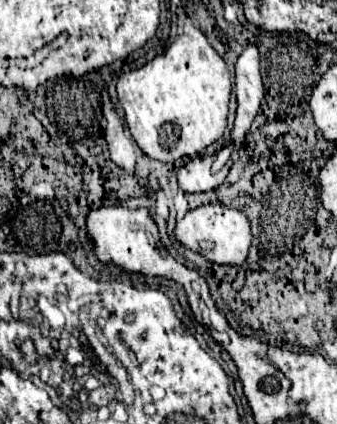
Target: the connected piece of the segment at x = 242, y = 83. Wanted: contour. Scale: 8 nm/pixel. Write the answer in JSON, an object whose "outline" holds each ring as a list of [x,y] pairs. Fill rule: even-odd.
{"outline":[[[247,45],[235,63],[235,93],[237,110],[231,141],[239,147],[245,141],[255,115],[263,101],[263,83],[259,73],[259,51],[255,45]]]}

